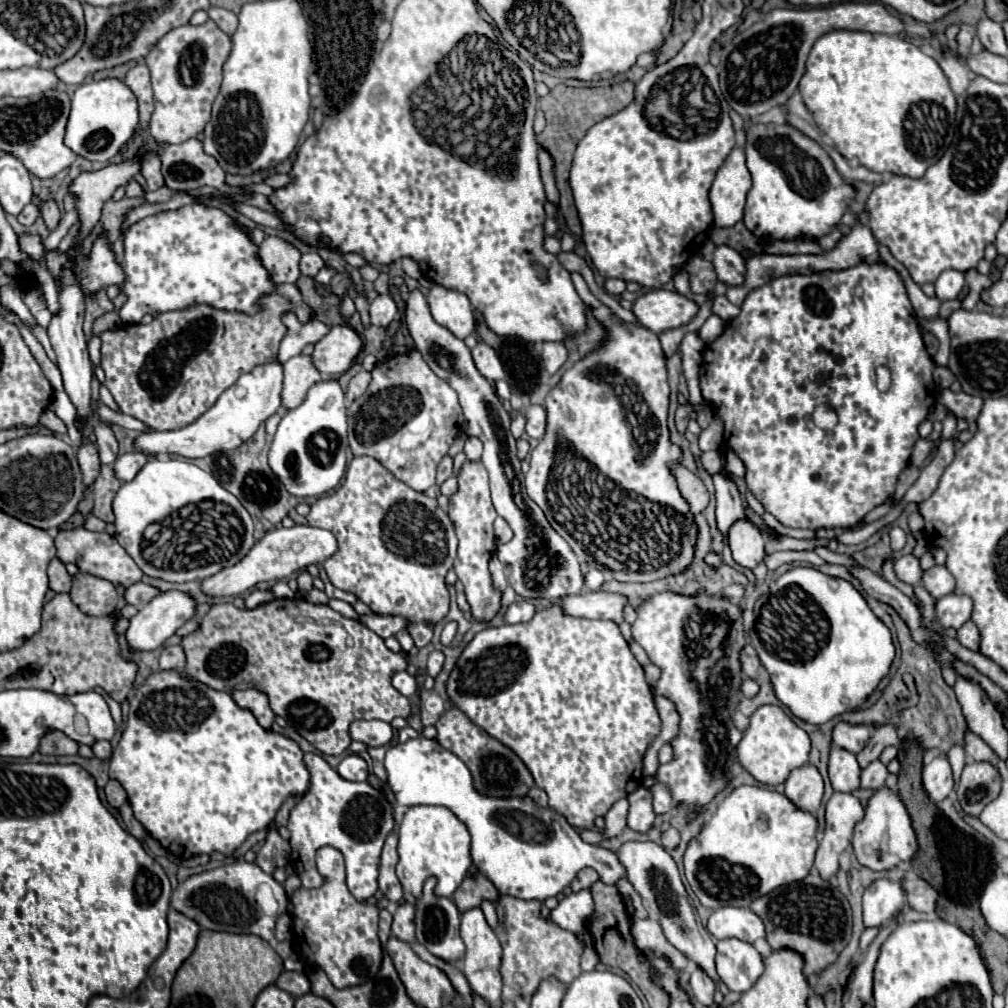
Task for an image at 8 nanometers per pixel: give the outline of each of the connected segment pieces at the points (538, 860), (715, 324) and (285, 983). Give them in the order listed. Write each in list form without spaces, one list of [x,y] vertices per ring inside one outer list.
[[[415,737],[391,747],[385,755],[385,769],[397,805],[441,805],[467,825],[473,837],[473,865],[499,893],[545,901],[561,893],[583,867],[593,867],[607,885],[617,885],[627,877],[623,863],[613,851],[585,843],[567,819],[553,809],[539,807],[529,797],[495,799],[475,793],[469,769],[435,739]]]
[[[711,315],[699,329],[699,337],[703,339],[703,343],[715,341],[715,337],[719,337],[719,333],[723,333],[723,327],[725,327],[725,321],[719,315]]]
[[[283,971],[283,973],[277,977],[275,985],[277,985],[279,989],[291,993],[293,997],[301,997],[301,995],[305,995],[305,993],[311,991],[309,979],[307,979],[305,975],[295,973],[295,971]]]

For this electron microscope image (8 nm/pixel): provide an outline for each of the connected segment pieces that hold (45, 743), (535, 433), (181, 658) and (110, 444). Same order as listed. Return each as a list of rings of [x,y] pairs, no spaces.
[[[57,729],[47,731],[39,743],[39,751],[43,755],[77,755],[77,747],[79,745],[73,739]]]
[[[527,405],[525,407],[525,433],[533,439],[539,439],[543,437],[543,429],[547,425],[547,417],[543,413],[543,407],[541,405]]]
[[[181,645],[165,647],[159,657],[159,667],[163,671],[183,671],[185,669],[185,653],[183,653]]]
[[[105,421],[95,423],[95,439],[99,445],[99,457],[105,465],[111,465],[117,459],[117,439],[111,431],[111,425]]]

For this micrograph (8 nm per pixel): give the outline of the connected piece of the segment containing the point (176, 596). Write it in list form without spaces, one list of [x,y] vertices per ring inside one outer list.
[[[167,591],[167,593],[159,593],[157,597],[153,597],[133,619],[131,625],[125,633],[127,645],[131,651],[155,651],[159,649],[171,635],[175,635],[175,631],[189,621],[195,615],[195,603],[189,595],[181,593],[181,591]]]

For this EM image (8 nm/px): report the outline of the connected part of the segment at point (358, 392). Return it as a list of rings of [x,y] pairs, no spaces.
[[[367,371],[357,373],[357,375],[349,381],[349,387],[347,387],[347,401],[351,403],[351,401],[355,401],[357,397],[361,397],[361,395],[365,393],[369,381],[371,381],[371,373],[367,373]]]

